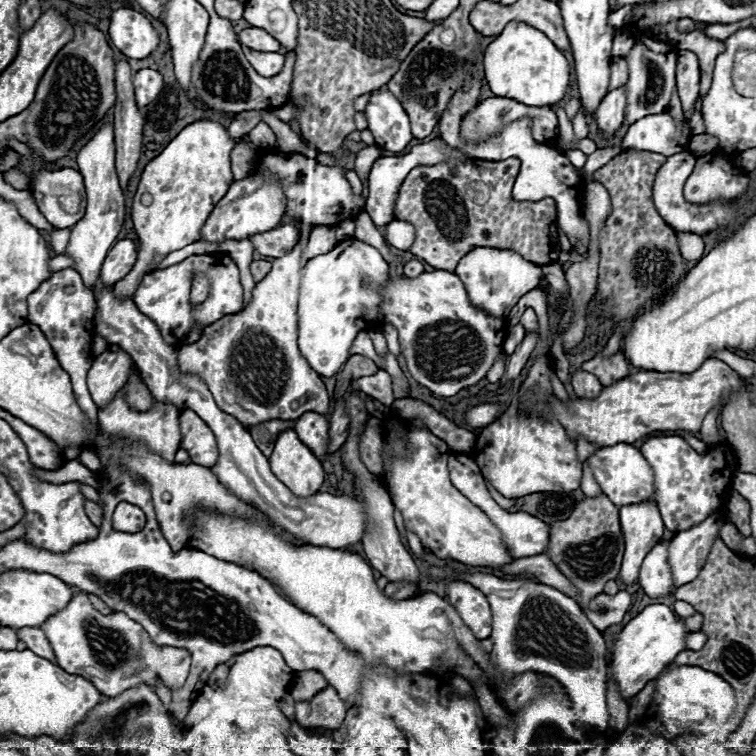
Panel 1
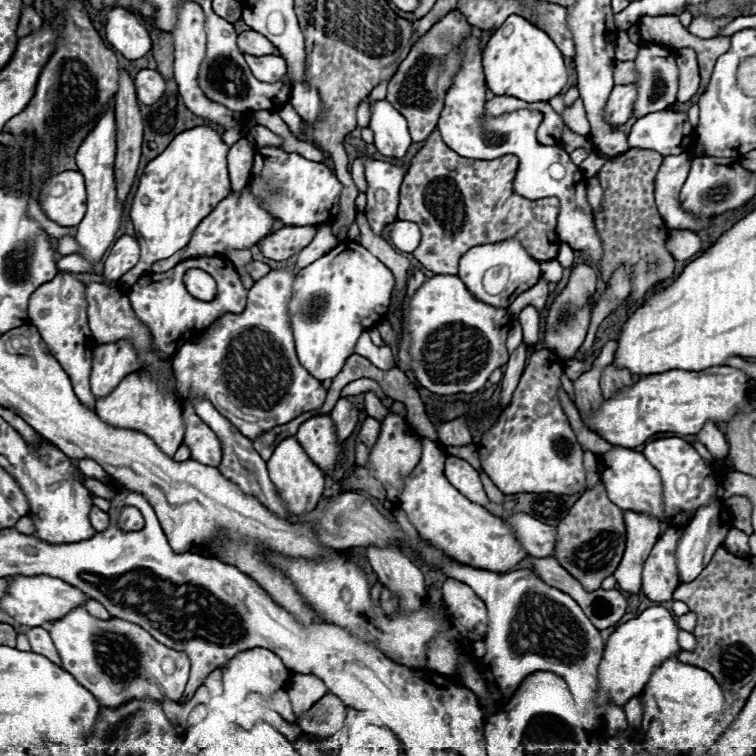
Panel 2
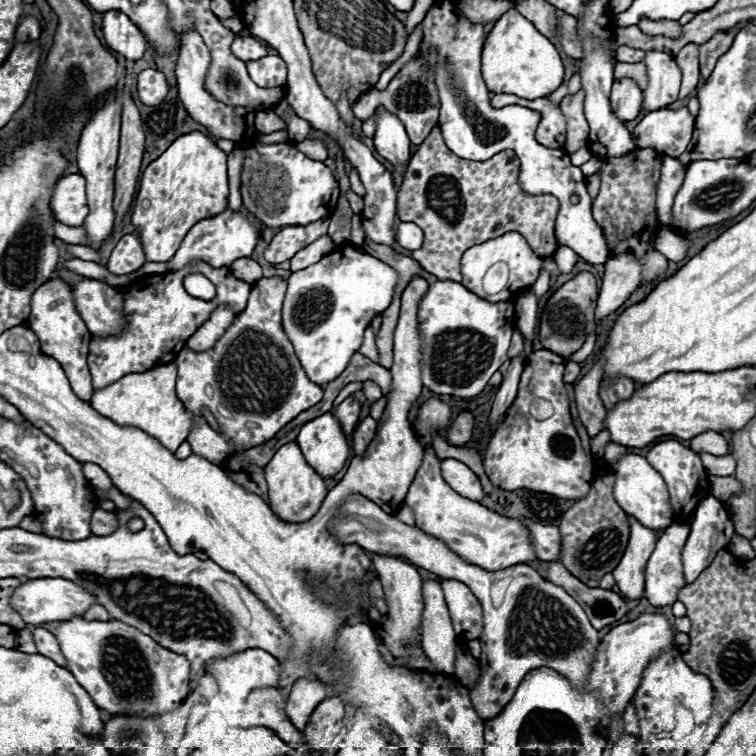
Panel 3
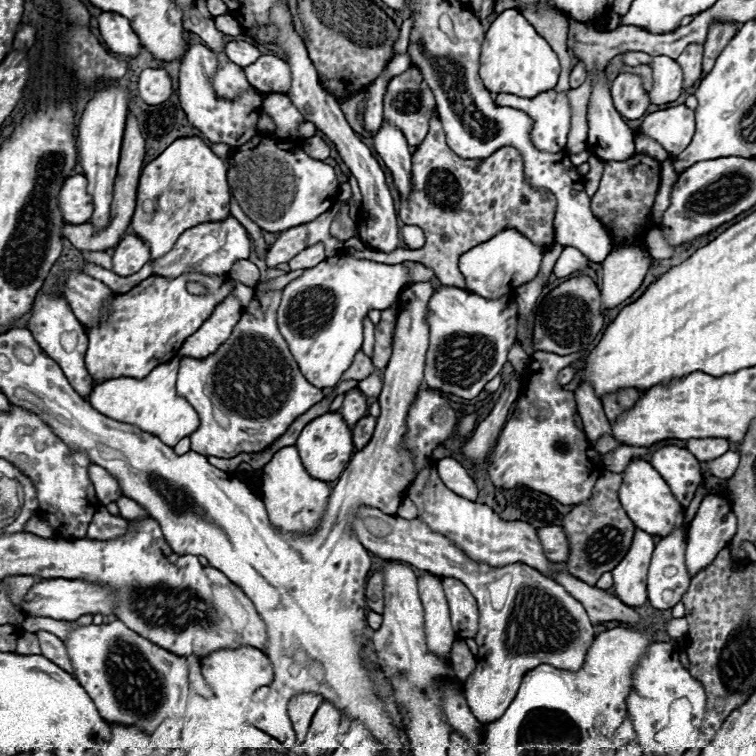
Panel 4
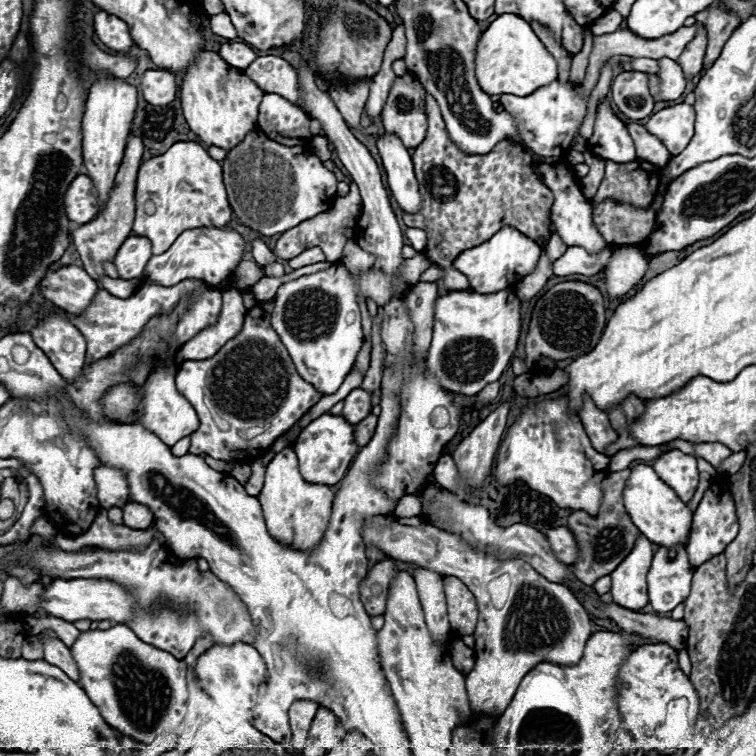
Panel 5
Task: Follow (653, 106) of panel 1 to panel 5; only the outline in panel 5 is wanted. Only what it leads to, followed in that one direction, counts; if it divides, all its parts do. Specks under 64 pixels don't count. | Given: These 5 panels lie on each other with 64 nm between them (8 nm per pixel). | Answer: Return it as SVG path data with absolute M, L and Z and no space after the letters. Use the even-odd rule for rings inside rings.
M660 58L660 100L676 100L682 96L684 88L686 88L686 80L682 74L682 68L668 58Z

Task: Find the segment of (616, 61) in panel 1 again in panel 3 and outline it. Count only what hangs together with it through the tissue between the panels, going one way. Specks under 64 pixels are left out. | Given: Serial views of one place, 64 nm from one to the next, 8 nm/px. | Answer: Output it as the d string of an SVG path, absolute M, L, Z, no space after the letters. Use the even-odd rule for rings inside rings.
M618 62L616 68L614 68L614 78L620 80L620 78L630 78L634 80L640 88L646 88L646 68L644 64L624 64L624 62Z

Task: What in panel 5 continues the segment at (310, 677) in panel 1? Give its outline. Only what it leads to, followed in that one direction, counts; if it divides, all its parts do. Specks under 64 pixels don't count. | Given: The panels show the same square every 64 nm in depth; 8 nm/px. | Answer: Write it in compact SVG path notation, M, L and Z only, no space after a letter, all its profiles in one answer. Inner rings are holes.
M297 700L289 708L289 724L292 732L294 732L294 744L292 748L296 752L300 752L300 748L306 744L308 740L308 730L318 710L319 705L310 700Z

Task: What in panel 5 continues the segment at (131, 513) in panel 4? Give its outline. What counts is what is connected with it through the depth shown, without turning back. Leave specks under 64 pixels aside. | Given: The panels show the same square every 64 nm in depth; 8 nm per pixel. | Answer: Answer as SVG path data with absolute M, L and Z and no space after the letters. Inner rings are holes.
M126 502L122 506L122 512L124 512L124 524L128 524L130 528L148 528L150 524L154 524L154 516L148 508L144 508L142 504L136 504L136 502Z

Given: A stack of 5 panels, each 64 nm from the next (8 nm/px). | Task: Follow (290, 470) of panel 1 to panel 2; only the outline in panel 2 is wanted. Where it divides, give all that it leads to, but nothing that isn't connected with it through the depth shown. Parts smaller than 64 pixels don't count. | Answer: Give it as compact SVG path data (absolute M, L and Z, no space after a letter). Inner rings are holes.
M294 436L284 438L276 446L272 458L268 460L268 472L270 472L270 478L276 484L276 488L280 488L280 494L284 496L284 500L288 504L288 510L292 514L312 510L318 504L318 500L322 498L324 472L310 460L310 456L304 452L304 448L298 444L298 440Z

